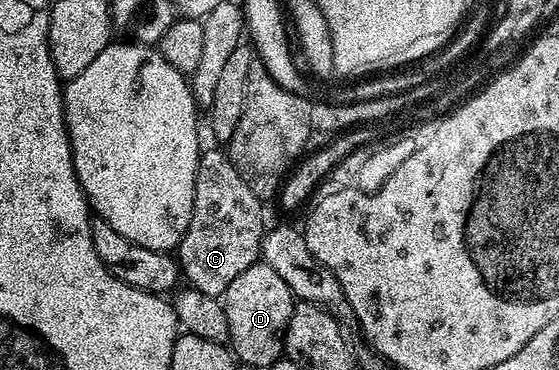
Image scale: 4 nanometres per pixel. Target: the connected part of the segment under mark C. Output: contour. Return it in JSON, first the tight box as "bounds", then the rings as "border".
{"bounds":[175,146,267,298],"border":[[[217,146],[214,147],[206,147],[197,163],[191,222],[175,249],[175,256],[179,261],[180,275],[184,279],[185,276],[189,279],[186,280],[188,287],[199,290],[208,296],[221,298],[224,297],[227,286],[231,286],[231,282],[235,282],[235,278],[239,278],[239,274],[243,274],[243,270],[247,270],[247,266],[261,260],[261,239],[265,237],[267,223],[265,224],[265,216],[261,213],[263,201],[255,194],[251,194],[251,186],[247,186],[247,182],[243,182],[243,174],[239,174],[239,170],[235,170],[228,151]]]}

